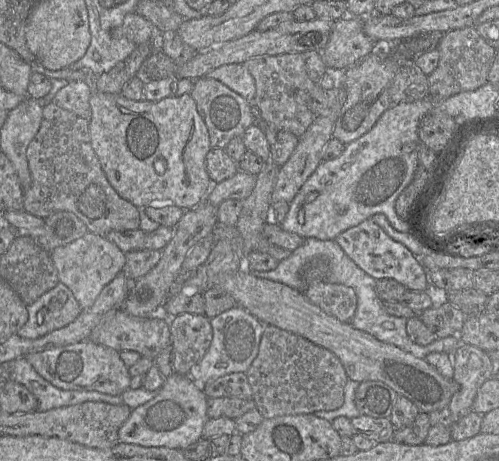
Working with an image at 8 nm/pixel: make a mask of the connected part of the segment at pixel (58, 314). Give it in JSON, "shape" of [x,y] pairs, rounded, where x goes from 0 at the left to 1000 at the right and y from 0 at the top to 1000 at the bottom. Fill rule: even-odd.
{"shape":[[[116,614],[108,625],[54,662],[54,698],[34,727],[54,735],[74,735],[146,698],[164,668],[142,629]]]}

